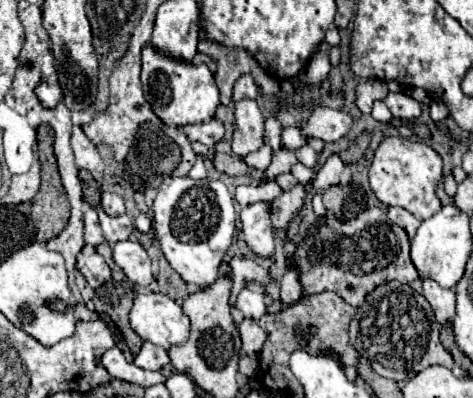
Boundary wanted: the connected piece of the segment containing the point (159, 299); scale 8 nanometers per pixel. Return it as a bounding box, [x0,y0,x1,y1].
[130,292,190,348]

